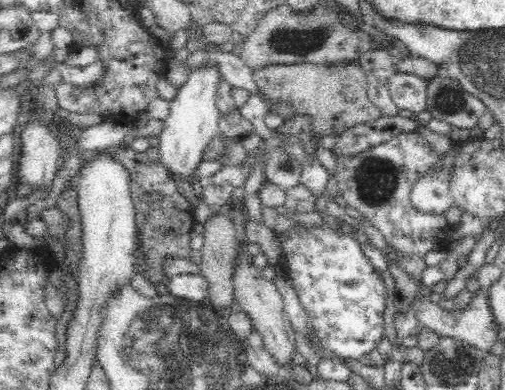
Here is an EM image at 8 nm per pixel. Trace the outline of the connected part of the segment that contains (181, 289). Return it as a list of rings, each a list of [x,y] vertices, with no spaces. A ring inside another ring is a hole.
[[[200,272],[197,274],[179,274],[166,278],[162,289],[179,296],[179,298],[186,298],[195,302],[208,300],[208,282]]]

